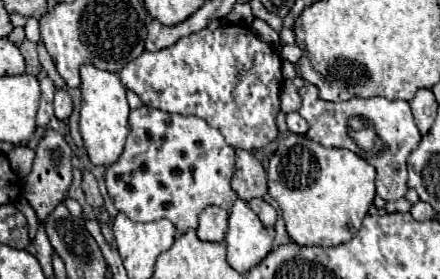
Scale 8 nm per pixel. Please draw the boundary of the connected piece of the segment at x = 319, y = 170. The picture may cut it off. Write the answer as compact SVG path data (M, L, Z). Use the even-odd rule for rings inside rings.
M286 134L268 164L268 194L278 202L290 238L300 246L340 246L358 232L374 200L376 170L358 154Z

